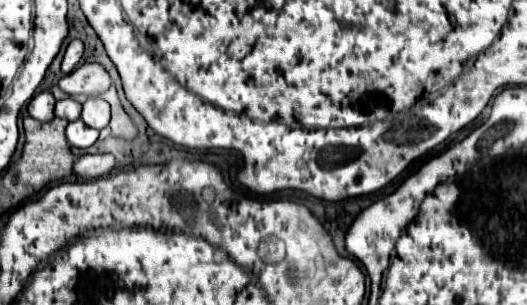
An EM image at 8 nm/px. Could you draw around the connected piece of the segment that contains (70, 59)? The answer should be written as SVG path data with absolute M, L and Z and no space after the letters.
M73 39L65 51L65 57L63 57L63 63L61 63L61 69L63 73L71 73L79 61L81 61L81 55L83 55L83 43L79 39Z

